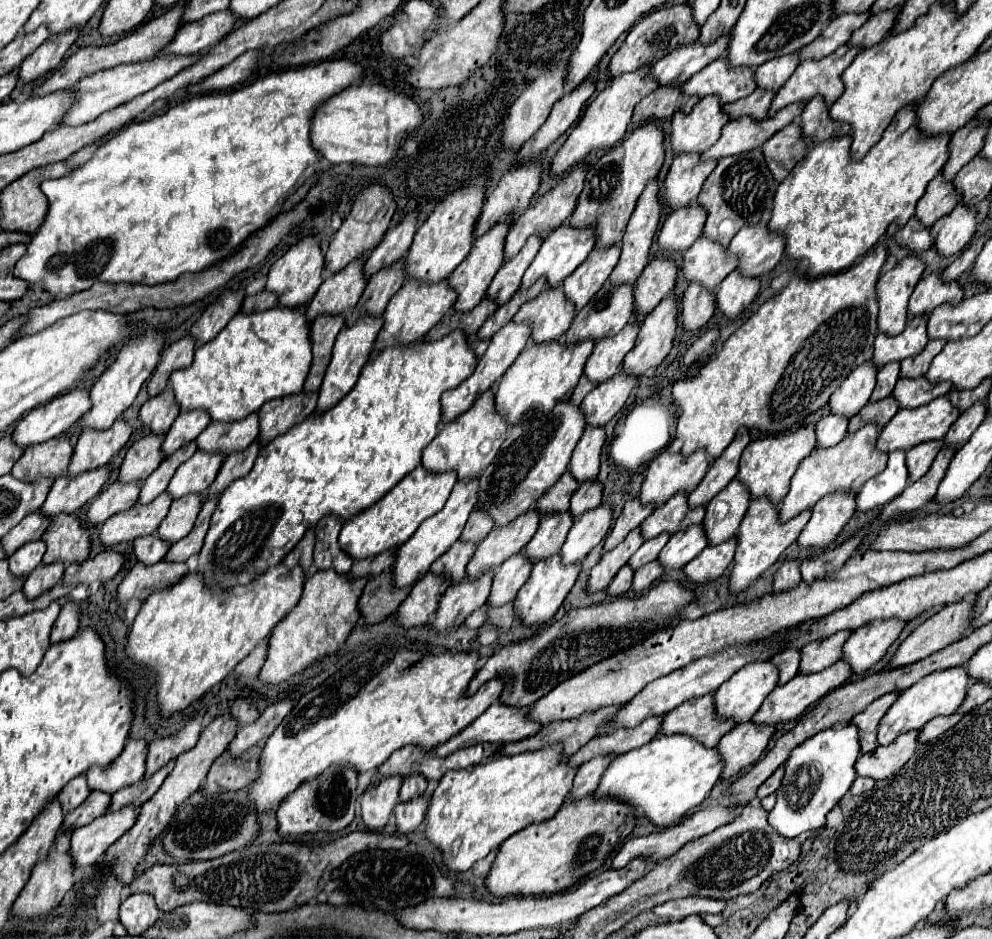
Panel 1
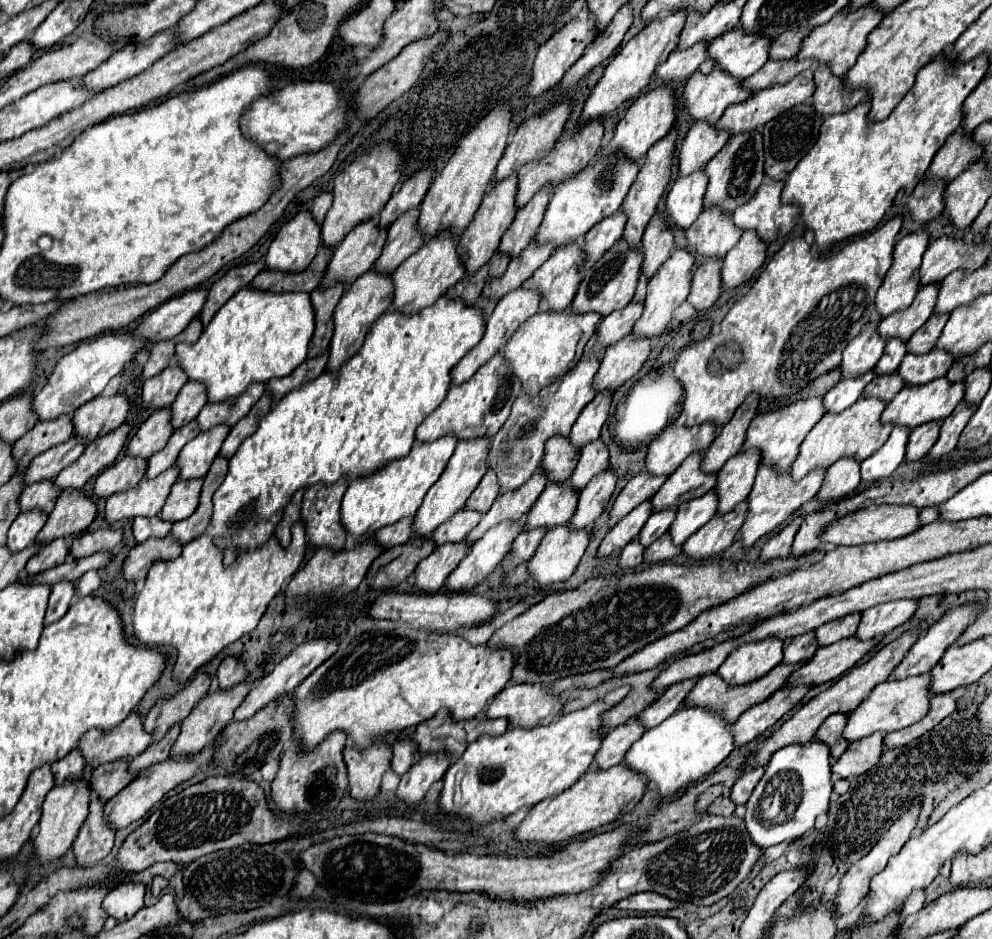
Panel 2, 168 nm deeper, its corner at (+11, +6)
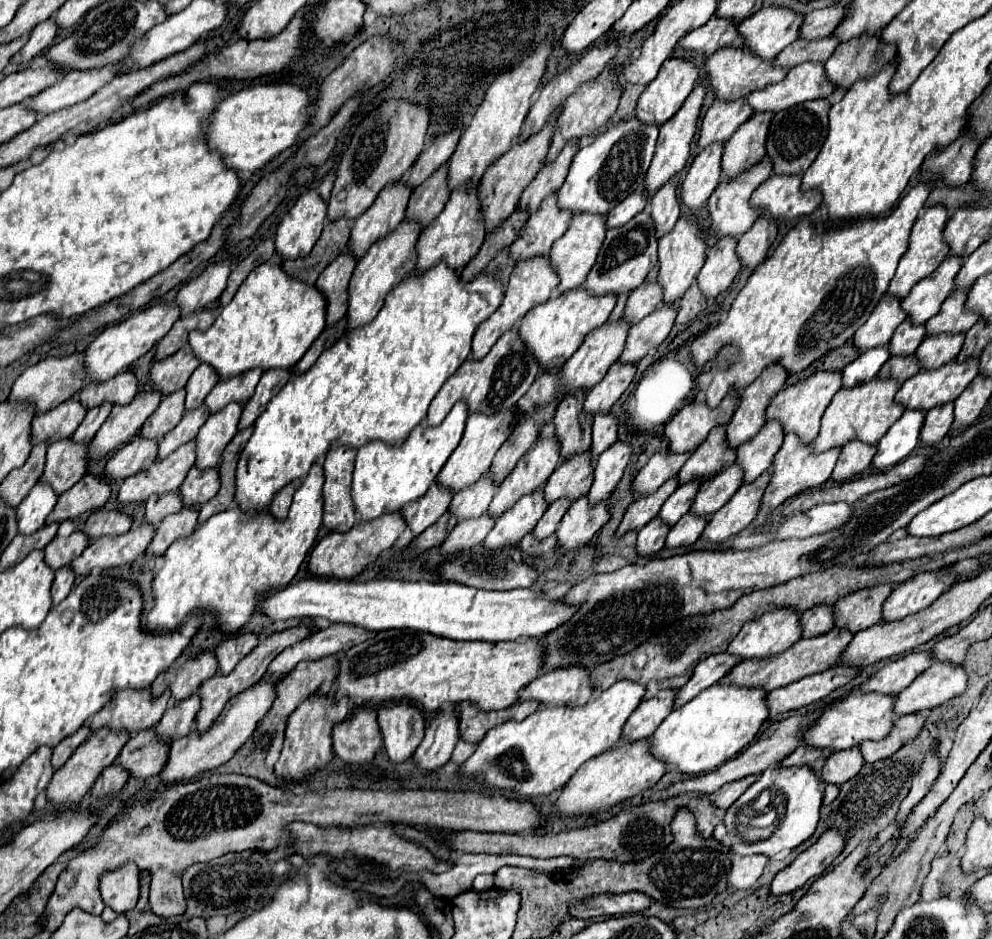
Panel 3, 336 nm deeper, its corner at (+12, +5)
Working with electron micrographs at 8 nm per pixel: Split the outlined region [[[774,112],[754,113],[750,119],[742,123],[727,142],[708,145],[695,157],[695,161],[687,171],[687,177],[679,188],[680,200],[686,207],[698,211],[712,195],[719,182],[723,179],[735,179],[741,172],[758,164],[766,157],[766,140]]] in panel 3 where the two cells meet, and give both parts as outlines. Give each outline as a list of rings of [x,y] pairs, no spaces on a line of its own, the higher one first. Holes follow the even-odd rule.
[[[774,112],[754,113],[725,142],[722,154],[723,179],[735,179],[766,157],[766,140],[773,117]]]
[[[725,142],[708,145],[695,157],[687,177],[679,188],[680,200],[686,207],[698,211],[712,195],[722,176],[722,154]]]

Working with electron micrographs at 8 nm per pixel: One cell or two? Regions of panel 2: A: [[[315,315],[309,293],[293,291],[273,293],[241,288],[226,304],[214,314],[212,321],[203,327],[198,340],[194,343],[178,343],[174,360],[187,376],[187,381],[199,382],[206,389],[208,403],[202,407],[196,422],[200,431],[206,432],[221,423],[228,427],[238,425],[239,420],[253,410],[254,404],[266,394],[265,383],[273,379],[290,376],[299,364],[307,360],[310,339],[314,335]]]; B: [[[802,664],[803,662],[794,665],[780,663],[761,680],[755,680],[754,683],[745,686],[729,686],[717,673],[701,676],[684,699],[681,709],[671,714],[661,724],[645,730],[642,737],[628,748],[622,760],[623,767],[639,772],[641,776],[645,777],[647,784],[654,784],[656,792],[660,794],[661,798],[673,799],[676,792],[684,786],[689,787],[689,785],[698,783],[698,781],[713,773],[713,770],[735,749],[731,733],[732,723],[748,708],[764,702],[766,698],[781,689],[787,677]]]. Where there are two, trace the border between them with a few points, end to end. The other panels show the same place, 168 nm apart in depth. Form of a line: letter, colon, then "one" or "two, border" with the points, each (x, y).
A: two, border (264, 383), (254, 382), (235, 398), (227, 399), (224, 402), (208, 403)
B: two, border (682, 706), (702, 707), (708, 711), (713, 711), (730, 725)

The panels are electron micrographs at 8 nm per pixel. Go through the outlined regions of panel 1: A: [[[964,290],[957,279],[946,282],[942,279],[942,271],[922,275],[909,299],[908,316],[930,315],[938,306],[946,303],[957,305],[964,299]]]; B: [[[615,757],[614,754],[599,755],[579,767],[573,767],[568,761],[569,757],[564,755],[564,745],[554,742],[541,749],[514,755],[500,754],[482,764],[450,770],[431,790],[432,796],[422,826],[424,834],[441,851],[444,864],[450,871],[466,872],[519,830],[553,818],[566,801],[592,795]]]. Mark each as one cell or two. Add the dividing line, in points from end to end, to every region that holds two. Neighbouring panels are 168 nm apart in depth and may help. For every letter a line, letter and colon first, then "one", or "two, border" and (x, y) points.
A: one
B: two, border (578, 767), (567, 796), (568, 799)

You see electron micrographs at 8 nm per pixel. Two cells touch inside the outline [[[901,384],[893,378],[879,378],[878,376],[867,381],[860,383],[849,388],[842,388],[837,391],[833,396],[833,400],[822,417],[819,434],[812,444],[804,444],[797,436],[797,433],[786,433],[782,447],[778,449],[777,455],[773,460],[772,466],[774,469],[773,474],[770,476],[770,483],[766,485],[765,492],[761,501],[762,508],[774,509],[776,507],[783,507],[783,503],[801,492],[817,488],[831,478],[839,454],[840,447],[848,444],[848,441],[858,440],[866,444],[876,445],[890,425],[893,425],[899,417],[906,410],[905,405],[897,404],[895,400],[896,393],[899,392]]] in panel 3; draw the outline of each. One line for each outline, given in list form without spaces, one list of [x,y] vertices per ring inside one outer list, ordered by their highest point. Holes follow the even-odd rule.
[[[878,376],[873,377],[873,379],[867,381],[866,383],[860,383],[859,385],[854,385],[849,388],[842,388],[837,391],[833,396],[833,400],[822,417],[819,434],[812,442],[812,446],[816,453],[822,453],[831,448],[840,448],[843,445],[848,444],[848,441],[858,440],[865,442],[866,444],[876,445],[879,440],[887,430],[890,425],[893,425],[899,417],[906,410],[905,405],[897,404],[895,400],[896,393],[899,392],[901,384],[893,378],[879,378]]]
[[[786,433],[782,447],[778,449],[773,460],[773,474],[770,476],[770,483],[766,485],[761,501],[762,508],[774,509],[783,507],[783,503],[801,492],[817,488],[831,478],[839,454],[840,448],[831,448],[822,453],[816,453],[812,444],[804,444],[797,436],[797,433]]]

